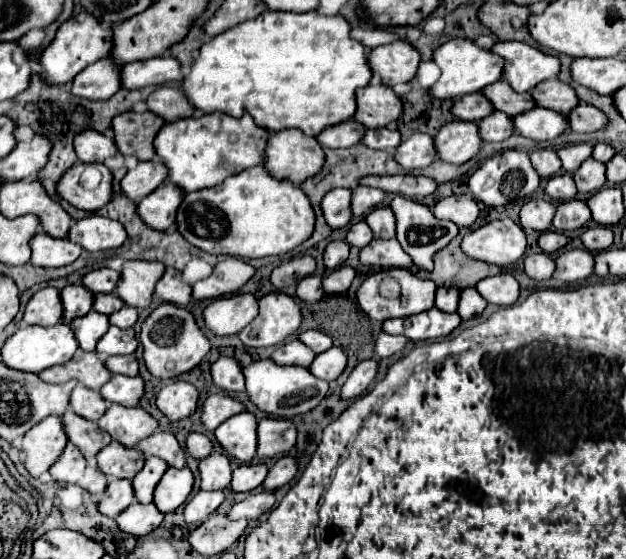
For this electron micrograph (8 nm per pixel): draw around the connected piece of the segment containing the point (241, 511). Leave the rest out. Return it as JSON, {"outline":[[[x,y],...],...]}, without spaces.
{"outline":[[[262,489],[262,491],[256,491],[256,493],[248,495],[244,501],[236,503],[230,509],[228,517],[230,519],[242,519],[242,517],[246,517],[246,519],[258,519],[260,515],[264,515],[266,511],[270,511],[274,507],[274,503],[276,503],[274,493],[268,493],[266,489]]]}

